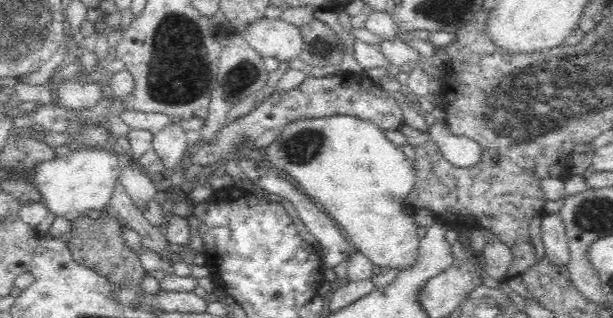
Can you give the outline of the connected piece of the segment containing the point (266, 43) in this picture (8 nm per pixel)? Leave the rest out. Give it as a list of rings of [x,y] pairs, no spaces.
[[[264,16],[240,32],[248,45],[264,58],[290,62],[302,51],[301,29],[281,18]]]

